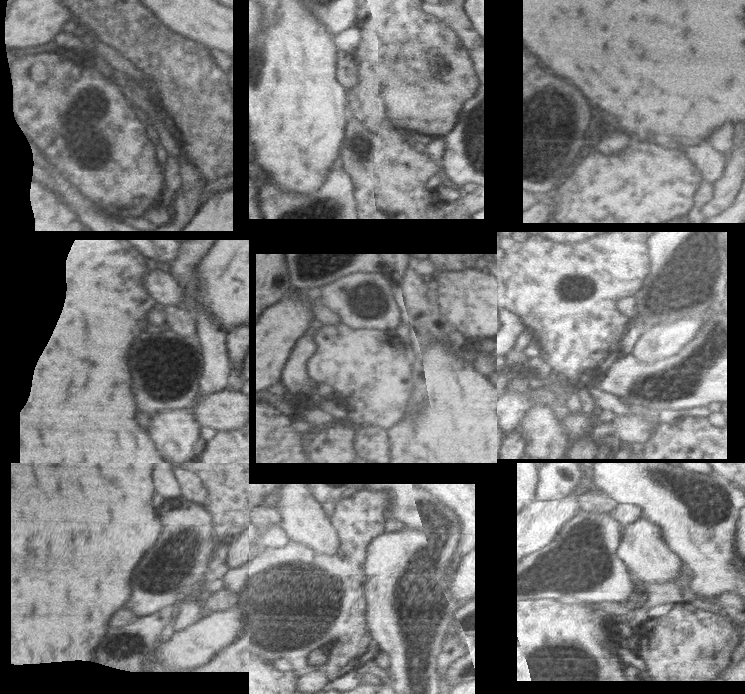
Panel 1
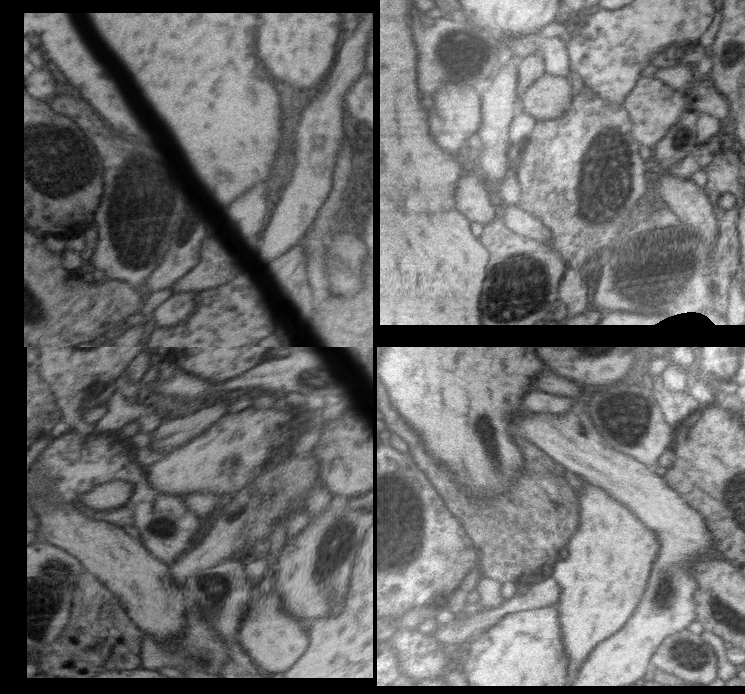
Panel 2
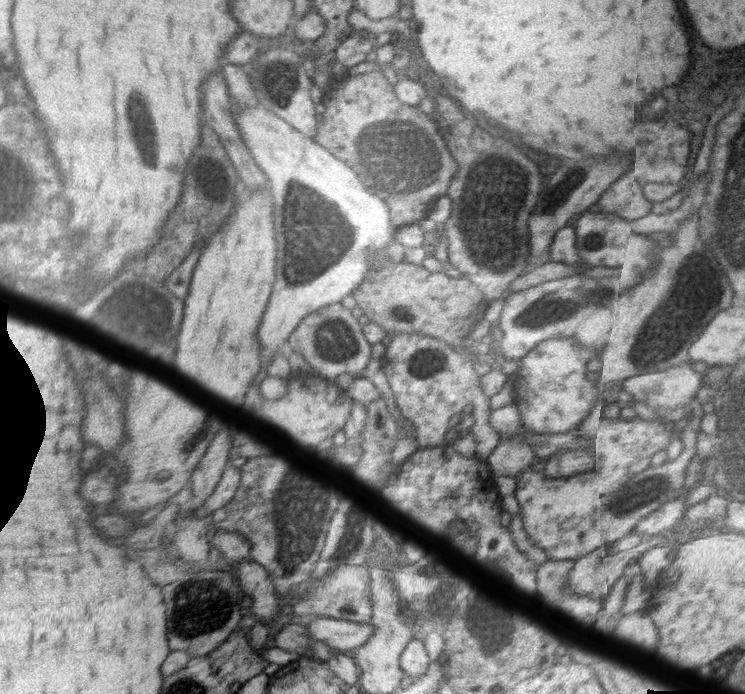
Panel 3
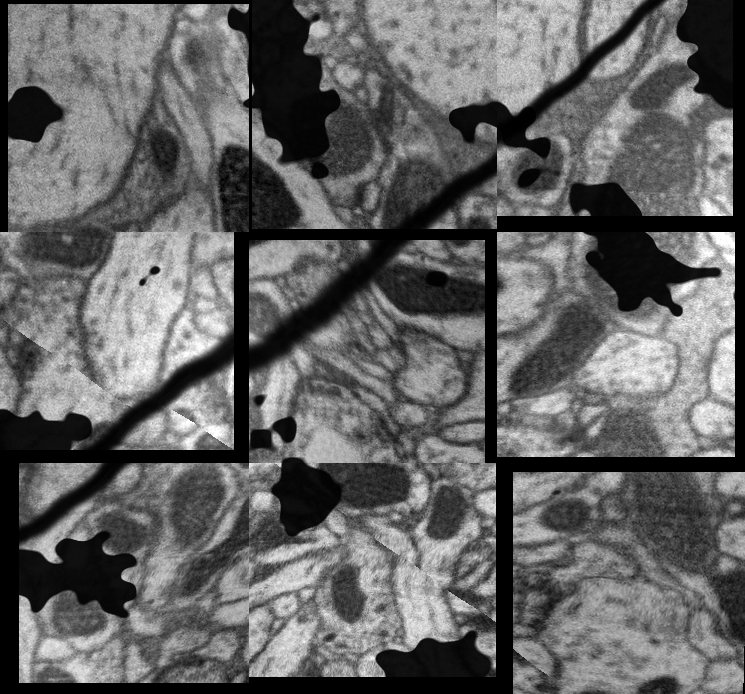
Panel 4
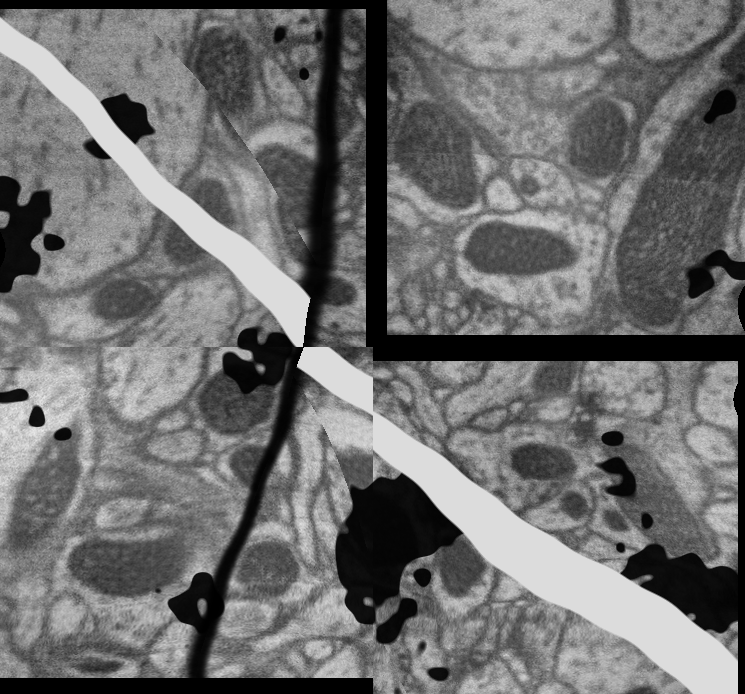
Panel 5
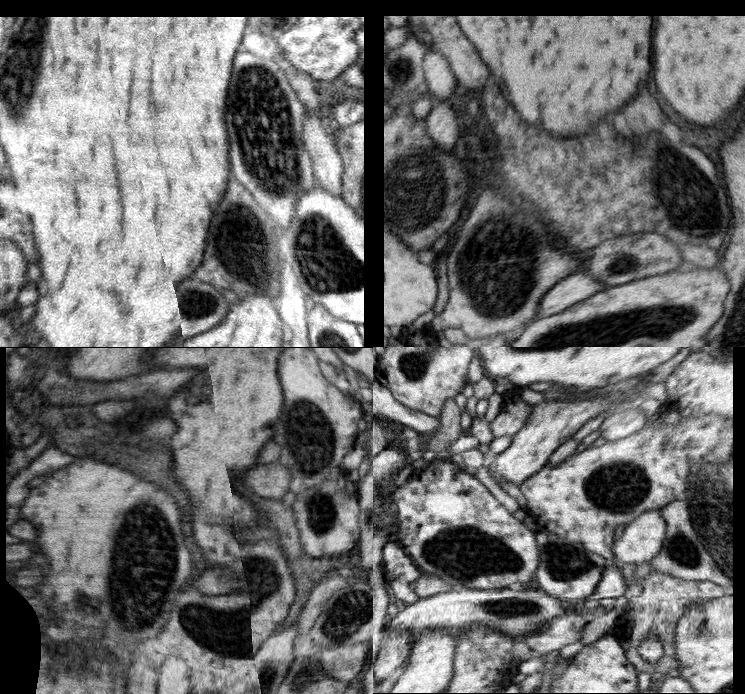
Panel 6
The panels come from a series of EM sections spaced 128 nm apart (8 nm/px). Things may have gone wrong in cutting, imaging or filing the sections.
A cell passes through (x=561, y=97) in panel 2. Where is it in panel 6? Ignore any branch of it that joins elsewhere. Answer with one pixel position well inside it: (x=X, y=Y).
(x=275, y=481)

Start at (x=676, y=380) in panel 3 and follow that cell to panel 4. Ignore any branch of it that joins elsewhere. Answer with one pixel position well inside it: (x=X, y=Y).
(x=558, y=402)

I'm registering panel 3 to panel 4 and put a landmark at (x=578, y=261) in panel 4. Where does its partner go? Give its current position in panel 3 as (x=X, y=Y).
(x=695, y=226)

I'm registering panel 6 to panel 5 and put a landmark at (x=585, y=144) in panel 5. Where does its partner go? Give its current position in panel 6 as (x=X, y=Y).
(x=682, y=204)

